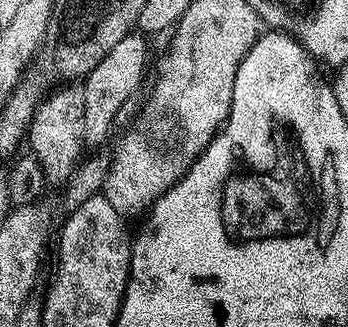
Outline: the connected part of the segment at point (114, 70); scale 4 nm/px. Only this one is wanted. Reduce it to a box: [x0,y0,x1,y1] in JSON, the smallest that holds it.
[82,31,148,146]

